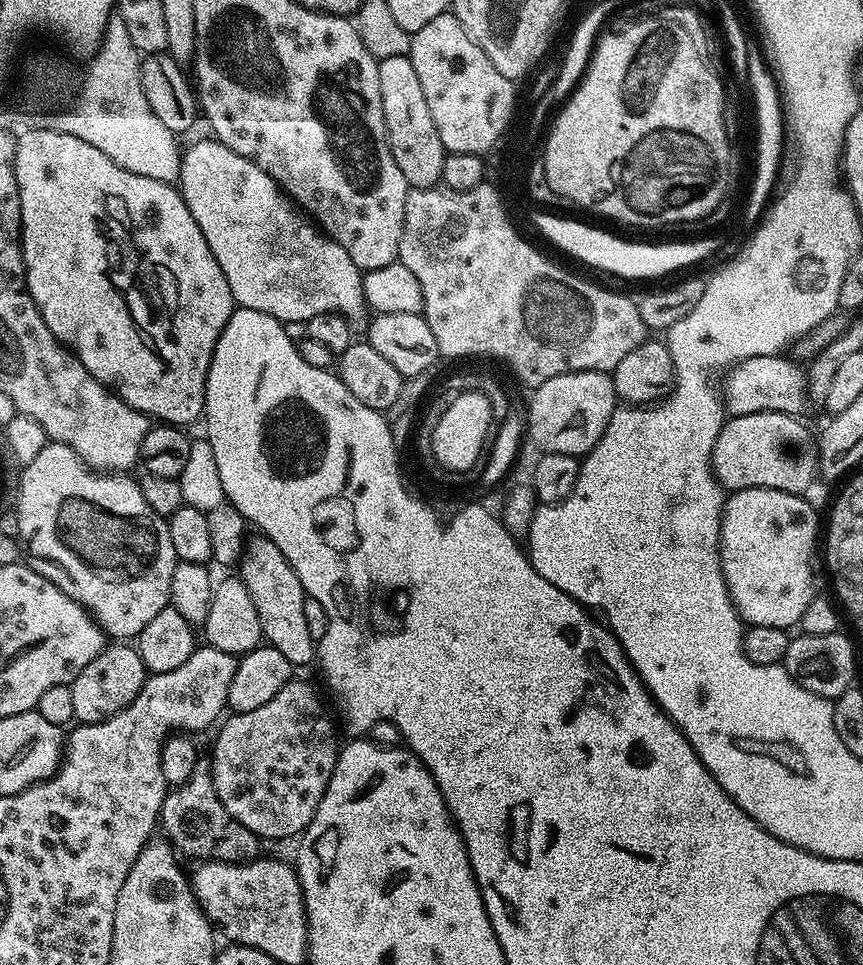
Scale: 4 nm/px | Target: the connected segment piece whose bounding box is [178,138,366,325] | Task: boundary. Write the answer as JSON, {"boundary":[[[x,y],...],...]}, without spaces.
{"boundary":[[[215,138],[207,139],[200,140],[197,144],[192,144],[189,148],[185,147],[183,149],[180,158],[178,191],[186,202],[190,214],[194,214],[194,222],[198,222],[198,230],[202,230],[202,234],[206,238],[206,246],[210,246],[210,254],[214,254],[218,266],[222,266],[222,274],[226,274],[226,282],[230,286],[233,301],[242,308],[262,310],[262,314],[270,314],[283,325],[290,322],[304,322],[314,318],[314,314],[322,314],[323,312],[338,312],[340,315],[349,318],[355,318],[355,316],[360,316],[363,312],[366,312],[364,291],[362,290],[364,277],[360,268],[354,266],[354,258],[350,258],[350,254],[346,254],[346,250],[342,250],[342,246],[337,240],[331,240],[311,219],[306,218],[305,213],[293,204],[288,199],[287,194],[276,185],[274,178],[270,178],[270,174],[266,174],[266,170],[262,170],[254,162],[250,162],[250,158],[242,158],[242,154],[230,150],[219,140]]]}

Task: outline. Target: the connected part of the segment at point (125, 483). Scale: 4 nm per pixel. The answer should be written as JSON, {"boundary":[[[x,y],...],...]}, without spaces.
{"boundary":[[[49,442],[48,445],[38,453],[38,458],[34,462],[23,465],[19,473],[20,489],[14,501],[14,513],[17,516],[19,543],[22,545],[22,556],[28,567],[33,568],[42,578],[54,582],[58,590],[62,590],[74,602],[78,602],[92,616],[93,620],[99,624],[105,637],[115,638],[117,641],[124,642],[129,638],[139,636],[140,631],[158,614],[158,610],[169,607],[170,604],[170,578],[174,578],[174,570],[178,563],[174,554],[174,542],[170,542],[170,530],[168,521],[165,517],[154,514],[150,510],[150,505],[146,503],[146,498],[142,498],[142,490],[135,479],[131,480],[128,474],[105,474],[95,471],[83,464],[74,454],[74,450],[65,444]]]}

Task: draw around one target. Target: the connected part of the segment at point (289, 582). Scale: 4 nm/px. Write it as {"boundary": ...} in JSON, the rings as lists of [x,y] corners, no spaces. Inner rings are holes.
{"boundary":[[[252,534],[245,539],[243,551],[240,553],[238,561],[238,578],[250,590],[250,599],[254,602],[254,610],[258,610],[258,622],[262,626],[262,637],[266,641],[267,647],[278,650],[278,654],[283,654],[286,662],[292,664],[293,669],[300,670],[303,664],[312,664],[316,658],[317,641],[310,638],[310,630],[306,626],[306,617],[304,612],[304,602],[306,593],[302,582],[298,582],[298,574],[286,562],[282,550],[270,542],[270,538],[259,534]]]}

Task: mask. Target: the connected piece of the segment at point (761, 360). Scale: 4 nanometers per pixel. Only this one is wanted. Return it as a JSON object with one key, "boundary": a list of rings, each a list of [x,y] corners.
{"boundary":[[[784,354],[741,360],[739,364],[727,369],[724,378],[722,399],[729,417],[759,412],[781,412],[799,417],[800,411],[810,403],[805,369],[795,359]]]}

